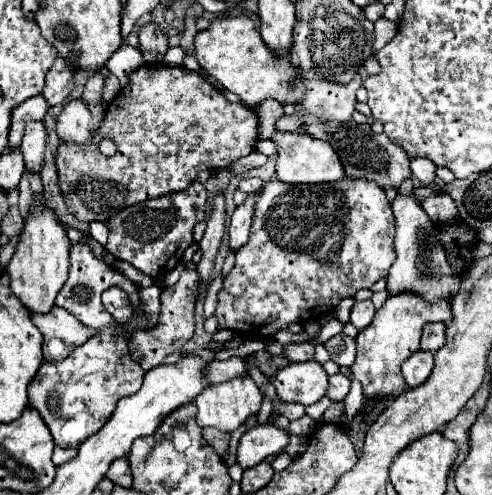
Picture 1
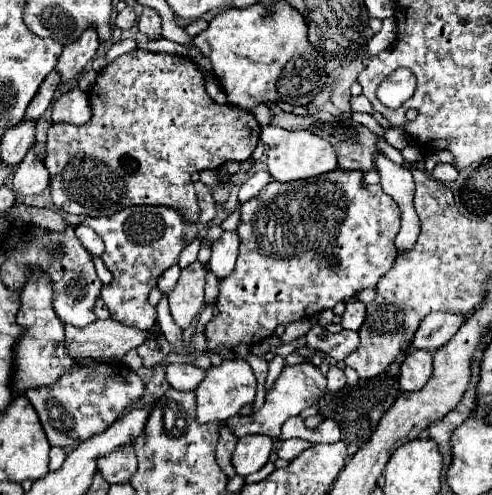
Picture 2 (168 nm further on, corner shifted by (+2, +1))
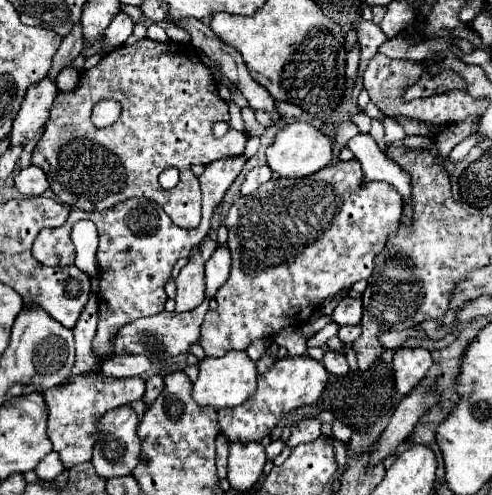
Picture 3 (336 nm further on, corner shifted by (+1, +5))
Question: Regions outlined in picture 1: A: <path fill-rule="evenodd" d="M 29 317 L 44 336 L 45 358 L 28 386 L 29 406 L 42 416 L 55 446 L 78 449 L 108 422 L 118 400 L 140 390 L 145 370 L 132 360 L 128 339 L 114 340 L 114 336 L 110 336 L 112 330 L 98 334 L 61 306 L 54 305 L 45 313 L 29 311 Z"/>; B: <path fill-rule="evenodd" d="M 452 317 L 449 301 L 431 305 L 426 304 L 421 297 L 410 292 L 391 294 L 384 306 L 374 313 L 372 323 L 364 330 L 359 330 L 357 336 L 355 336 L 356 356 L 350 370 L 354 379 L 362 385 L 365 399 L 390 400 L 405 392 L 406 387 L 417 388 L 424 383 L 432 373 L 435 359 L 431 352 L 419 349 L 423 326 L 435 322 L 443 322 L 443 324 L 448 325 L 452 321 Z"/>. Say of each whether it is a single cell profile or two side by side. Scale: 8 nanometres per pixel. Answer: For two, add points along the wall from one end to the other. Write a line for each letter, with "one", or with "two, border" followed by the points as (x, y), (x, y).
A: two, border (97, 334), (87, 339), (61, 360), (45, 360)
B: two, border (418, 349), (400, 365), (400, 371), (407, 386)

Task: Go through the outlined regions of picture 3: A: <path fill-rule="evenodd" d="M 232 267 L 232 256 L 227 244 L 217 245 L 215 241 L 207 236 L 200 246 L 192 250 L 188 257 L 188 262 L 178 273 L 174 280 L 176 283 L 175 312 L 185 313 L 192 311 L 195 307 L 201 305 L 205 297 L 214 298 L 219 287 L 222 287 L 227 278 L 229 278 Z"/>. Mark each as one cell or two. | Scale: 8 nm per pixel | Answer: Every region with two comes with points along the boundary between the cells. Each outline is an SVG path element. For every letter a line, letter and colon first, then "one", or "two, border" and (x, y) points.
A: two, border (218, 246), (205, 261), (203, 267), (204, 294), (206, 296)

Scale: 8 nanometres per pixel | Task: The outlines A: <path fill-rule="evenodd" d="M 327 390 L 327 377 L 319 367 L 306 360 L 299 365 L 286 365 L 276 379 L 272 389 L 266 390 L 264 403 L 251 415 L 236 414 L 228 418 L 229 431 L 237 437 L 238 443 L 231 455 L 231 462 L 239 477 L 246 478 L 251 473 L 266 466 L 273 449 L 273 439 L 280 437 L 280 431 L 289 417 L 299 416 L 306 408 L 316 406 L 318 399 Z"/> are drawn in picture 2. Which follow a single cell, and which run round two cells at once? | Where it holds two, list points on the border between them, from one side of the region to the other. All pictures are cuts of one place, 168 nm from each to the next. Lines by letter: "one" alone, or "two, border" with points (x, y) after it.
A: two, border (238, 439), (246, 434), (263, 434), (272, 440)

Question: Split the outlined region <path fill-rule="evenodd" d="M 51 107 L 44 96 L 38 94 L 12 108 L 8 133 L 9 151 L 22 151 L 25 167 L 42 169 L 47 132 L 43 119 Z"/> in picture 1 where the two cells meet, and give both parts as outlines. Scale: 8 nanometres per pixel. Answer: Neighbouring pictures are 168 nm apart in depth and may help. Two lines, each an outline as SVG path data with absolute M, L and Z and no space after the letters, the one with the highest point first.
M38 94L12 108L11 122L8 133L9 151L19 149L28 121L43 121L51 107L44 96Z
M28 121L19 149L22 151L25 167L42 169L44 150L47 144L47 132L43 121Z

